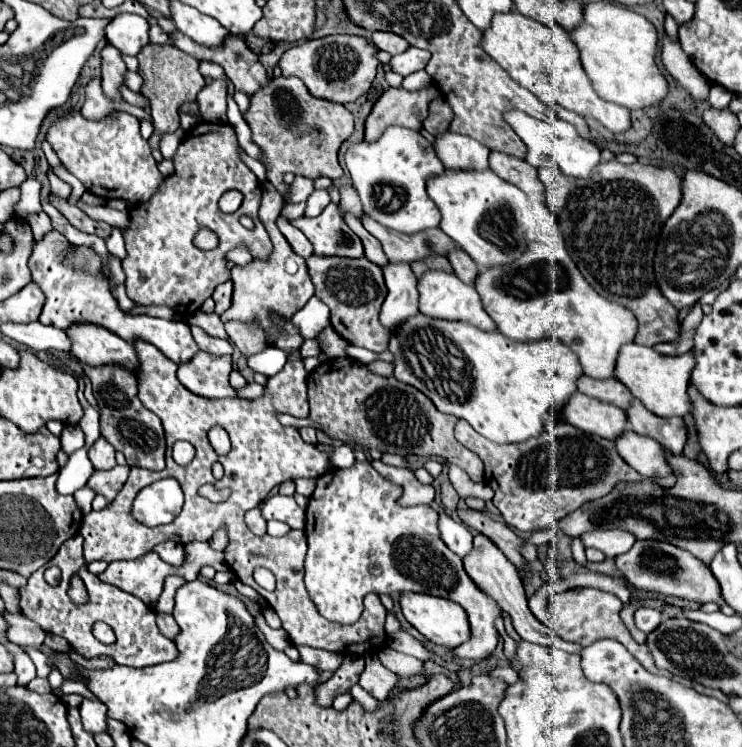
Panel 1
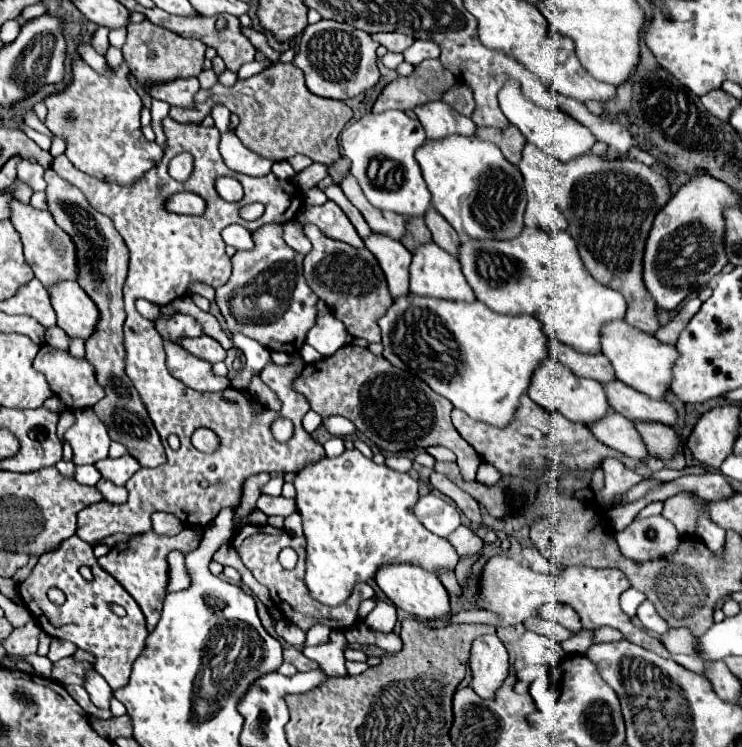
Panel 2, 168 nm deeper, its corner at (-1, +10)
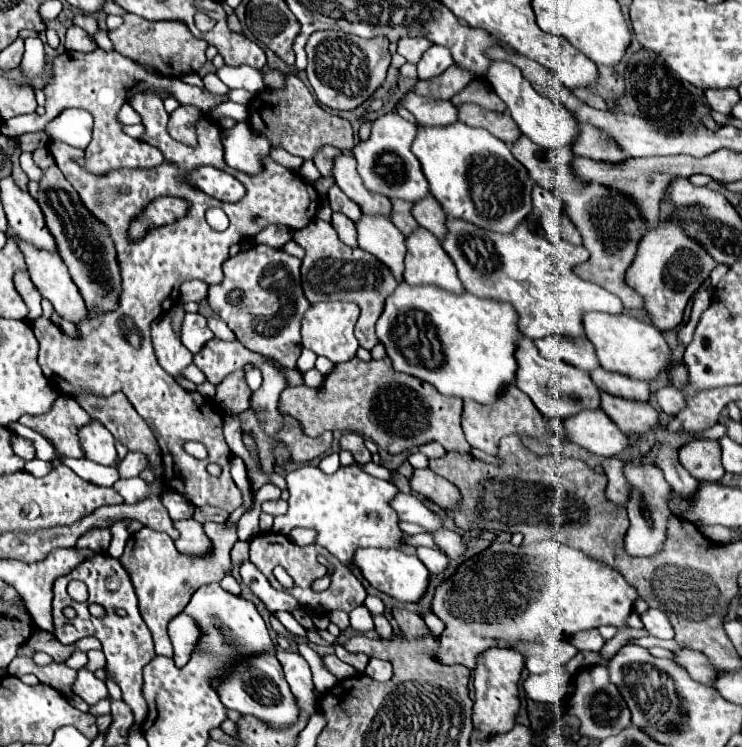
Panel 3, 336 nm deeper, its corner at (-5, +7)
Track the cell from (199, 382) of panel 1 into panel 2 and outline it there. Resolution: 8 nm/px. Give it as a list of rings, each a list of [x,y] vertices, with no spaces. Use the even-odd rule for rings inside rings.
[[[164,340],[164,352],[168,372],[188,388],[198,392],[222,392],[230,386],[228,378],[218,378],[212,374],[212,364],[198,360],[178,344]]]

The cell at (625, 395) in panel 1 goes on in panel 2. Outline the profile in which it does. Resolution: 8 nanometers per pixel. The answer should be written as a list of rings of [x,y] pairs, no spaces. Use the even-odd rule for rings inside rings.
[[[550,338],[548,342],[548,350],[556,360],[566,364],[580,378],[592,378],[602,384],[616,378],[612,372],[612,364],[608,364],[608,358],[604,354],[582,354],[568,344],[560,344],[554,338]]]

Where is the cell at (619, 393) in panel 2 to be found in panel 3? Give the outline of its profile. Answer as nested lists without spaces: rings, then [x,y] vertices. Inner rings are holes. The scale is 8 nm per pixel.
[[[602,367],[590,373],[592,381],[598,385],[600,391],[622,397],[622,399],[632,399],[632,401],[642,401],[648,403],[650,399],[650,389],[646,383],[638,383],[636,379],[628,379],[624,375],[612,375],[610,371],[604,371]]]

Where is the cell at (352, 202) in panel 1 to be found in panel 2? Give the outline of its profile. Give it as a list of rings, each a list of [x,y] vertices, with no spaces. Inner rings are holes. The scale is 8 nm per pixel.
[[[340,156],[334,164],[330,164],[328,166],[328,174],[332,176],[332,180],[338,184],[342,178],[344,178],[344,174],[350,170],[350,160],[346,158],[346,156]]]

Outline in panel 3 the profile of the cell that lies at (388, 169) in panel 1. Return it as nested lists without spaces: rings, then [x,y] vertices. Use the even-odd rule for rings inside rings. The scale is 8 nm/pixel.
[[[394,111],[374,121],[370,137],[366,141],[360,141],[352,149],[354,159],[358,161],[358,175],[362,177],[362,183],[368,191],[380,193],[388,199],[402,199],[410,203],[416,203],[430,193],[422,167],[414,157],[414,153],[410,151],[410,145],[416,135],[418,135],[418,125],[402,119]]]

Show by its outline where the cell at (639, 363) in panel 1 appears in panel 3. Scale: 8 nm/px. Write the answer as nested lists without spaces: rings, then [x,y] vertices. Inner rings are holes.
[[[588,313],[584,315],[584,329],[586,329],[586,337],[596,347],[602,369],[606,371],[650,383],[664,371],[668,371],[672,363],[672,351],[664,341],[662,333],[656,327],[638,321],[628,313],[620,313],[620,315]]]

